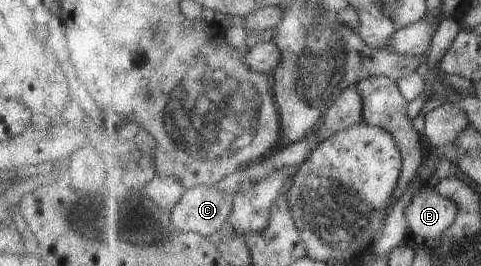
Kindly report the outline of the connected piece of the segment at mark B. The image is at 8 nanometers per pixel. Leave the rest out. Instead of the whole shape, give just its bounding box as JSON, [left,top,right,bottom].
[406,182,458,242]

